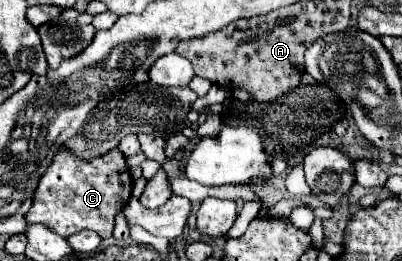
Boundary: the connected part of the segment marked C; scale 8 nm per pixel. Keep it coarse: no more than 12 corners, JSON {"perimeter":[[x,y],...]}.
{"perimeter":[[60,148],[28,224],[110,238],[132,196],[124,156]]}

